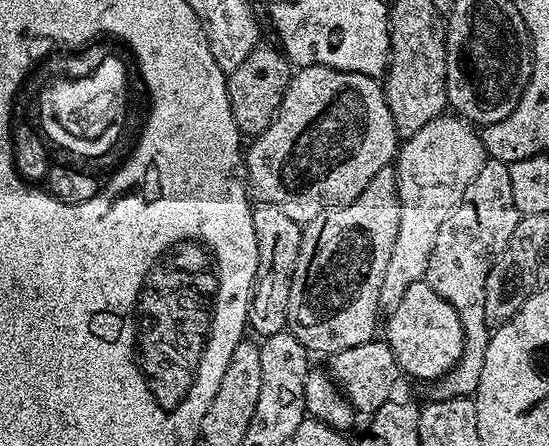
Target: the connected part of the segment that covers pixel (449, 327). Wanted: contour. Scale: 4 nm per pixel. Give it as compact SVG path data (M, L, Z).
M426 281L409 285L409 289L405 289L399 304L390 308L388 315L391 316L388 319L386 316L385 319L385 327L387 323L385 341L393 349L393 357L399 362L399 370L404 376L413 375L417 379L434 381L445 373L449 373L453 369L453 365L457 365L465 345L461 317L457 317L457 309L453 309L453 305L449 305L449 301L445 301L445 297L436 293Z

